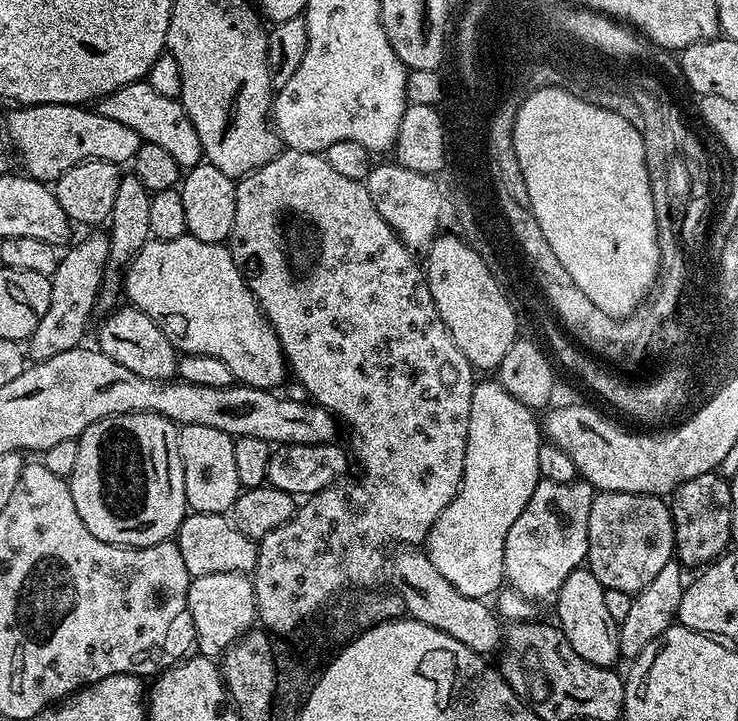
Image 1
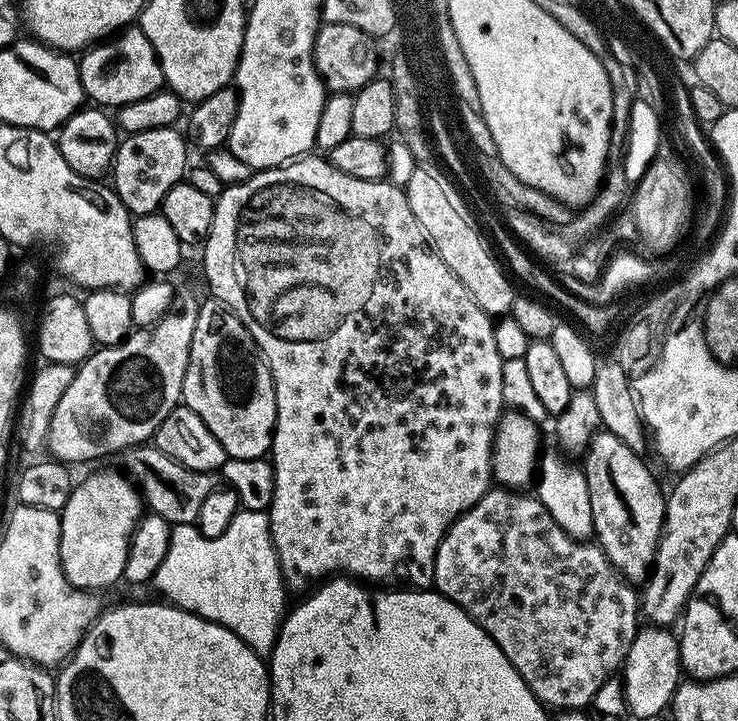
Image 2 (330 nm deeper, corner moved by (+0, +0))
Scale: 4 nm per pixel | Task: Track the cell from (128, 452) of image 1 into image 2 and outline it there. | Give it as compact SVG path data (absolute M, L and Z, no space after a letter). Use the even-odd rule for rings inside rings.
M123 471L92 472L81 484L79 481L70 494L70 502L66 502L60 513L60 561L68 581L76 588L89 590L112 588L116 583L121 583L126 570L128 548L132 544L132 534L141 515L141 494Z

